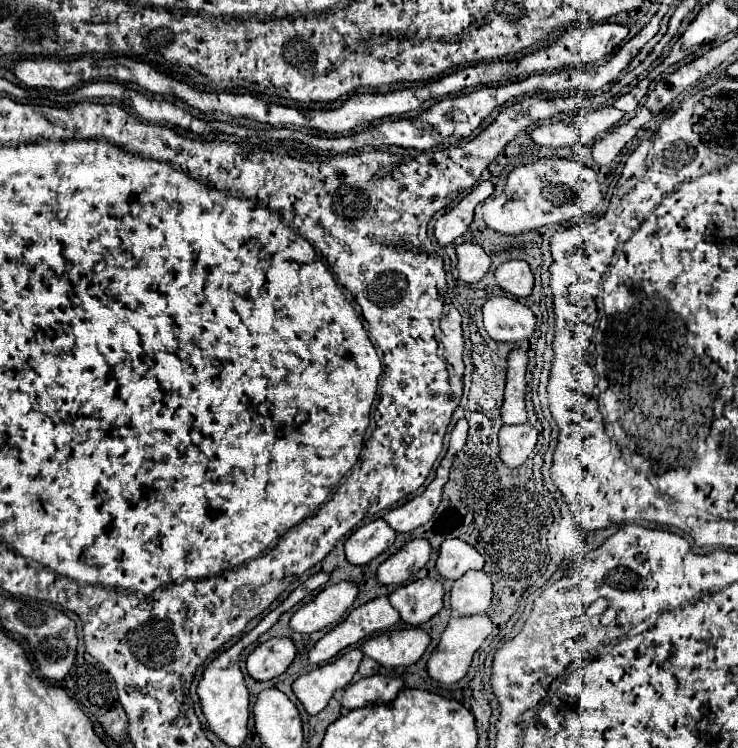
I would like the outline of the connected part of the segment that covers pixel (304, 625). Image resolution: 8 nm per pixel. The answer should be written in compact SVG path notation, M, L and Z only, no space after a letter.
M338 582L338 584L326 586L320 594L316 594L308 604L304 604L292 616L290 628L294 632L310 634L330 624L336 624L356 600L358 590L360 588L356 582Z

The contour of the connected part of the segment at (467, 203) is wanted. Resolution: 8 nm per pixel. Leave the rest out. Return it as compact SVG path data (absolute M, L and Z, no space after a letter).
M490 180L480 182L458 206L454 206L450 212L442 214L436 222L434 222L434 236L438 240L440 246L448 246L452 244L458 236L462 236L472 218L474 218L474 208L480 200L486 200L490 194L494 192L494 184Z

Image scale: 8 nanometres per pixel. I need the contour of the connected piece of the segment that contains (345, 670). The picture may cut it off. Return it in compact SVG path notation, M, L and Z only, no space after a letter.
M354 648L354 650L346 652L344 656L340 656L338 660L318 666L318 668L306 672L304 676L300 676L292 684L292 690L298 696L298 700L302 702L302 706L306 708L306 712L318 714L320 710L324 710L328 700L332 698L334 690L346 688L352 682L362 658L364 658L362 650Z

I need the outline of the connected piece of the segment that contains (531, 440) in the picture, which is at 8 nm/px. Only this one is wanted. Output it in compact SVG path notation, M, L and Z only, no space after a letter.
M520 424L520 426L502 426L500 434L500 458L506 466L520 466L528 458L528 454L534 450L534 444L538 440L538 432L532 424Z

